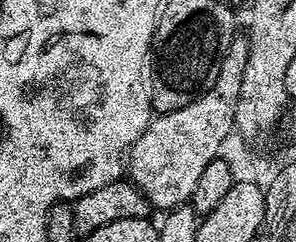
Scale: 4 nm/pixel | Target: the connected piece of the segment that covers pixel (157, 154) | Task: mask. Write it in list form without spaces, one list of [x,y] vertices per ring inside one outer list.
[[[237,35],[221,59],[221,71],[213,87],[209,87],[209,91],[205,91],[193,103],[177,107],[177,111],[152,116],[147,130],[131,144],[129,156],[125,161],[129,180],[143,192],[145,199],[149,199],[149,203],[156,210],[170,211],[179,205],[188,204],[205,167],[209,167],[209,163],[213,163],[213,159],[224,152],[223,144],[226,143],[227,136],[232,136],[235,127],[235,108],[241,95],[241,75],[245,75],[245,59],[248,55],[249,43],[246,36]]]

